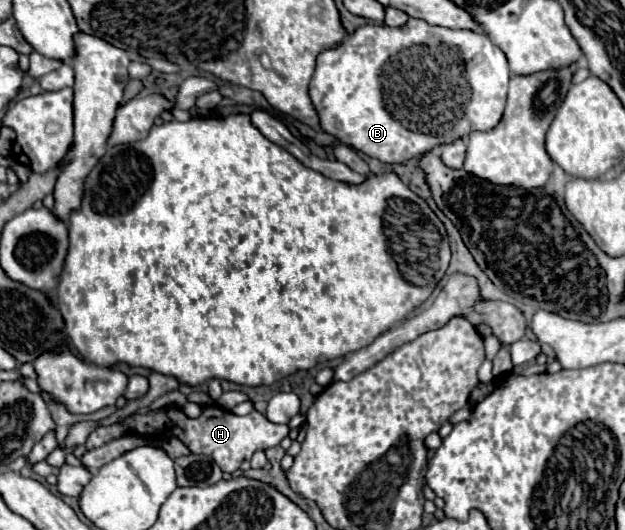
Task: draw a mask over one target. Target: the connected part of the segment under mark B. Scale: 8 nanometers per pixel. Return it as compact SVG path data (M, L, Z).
M411 17L403 27L367 23L343 37L337 47L321 51L309 83L309 97L325 133L381 163L403 165L431 153L439 145L467 137L471 131L493 129L505 109L509 75L505 53L487 35L445 29Z

